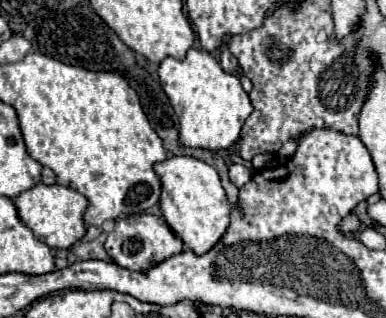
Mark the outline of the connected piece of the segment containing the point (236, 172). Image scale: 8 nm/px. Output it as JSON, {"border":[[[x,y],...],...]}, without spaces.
{"border":[[[230,165],[230,181],[236,185],[236,187],[242,187],[244,183],[248,183],[252,179],[254,171],[246,165]]]}

